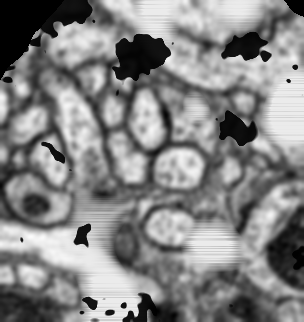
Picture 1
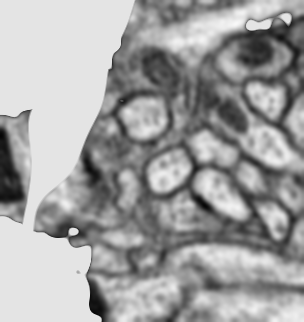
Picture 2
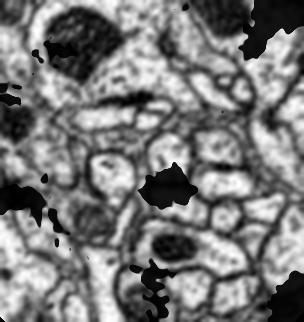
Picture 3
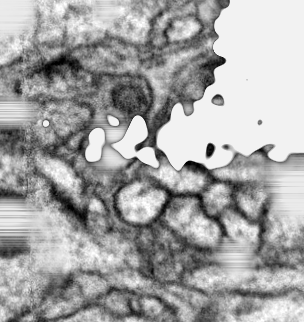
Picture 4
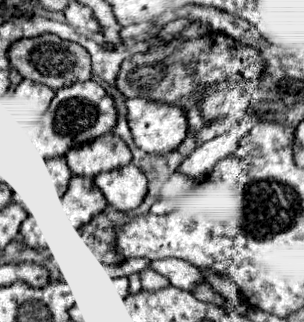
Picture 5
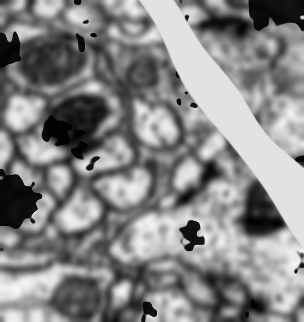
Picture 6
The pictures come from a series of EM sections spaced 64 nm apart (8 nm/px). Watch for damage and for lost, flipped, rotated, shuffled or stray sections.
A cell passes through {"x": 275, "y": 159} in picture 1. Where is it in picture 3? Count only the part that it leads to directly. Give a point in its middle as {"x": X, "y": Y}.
{"x": 212, "y": 94}

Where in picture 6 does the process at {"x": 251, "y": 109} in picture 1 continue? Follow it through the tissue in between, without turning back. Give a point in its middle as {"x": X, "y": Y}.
{"x": 121, "y": 297}

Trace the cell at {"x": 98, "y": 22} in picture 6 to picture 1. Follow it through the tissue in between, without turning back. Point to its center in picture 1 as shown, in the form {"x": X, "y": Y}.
{"x": 32, "y": 276}

